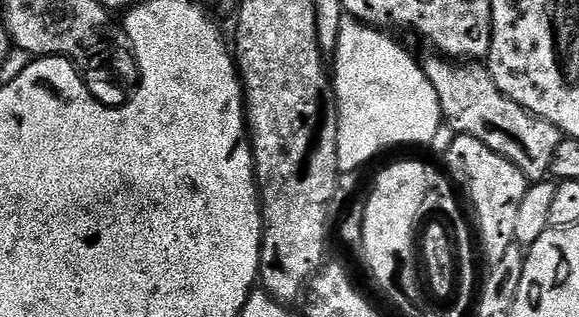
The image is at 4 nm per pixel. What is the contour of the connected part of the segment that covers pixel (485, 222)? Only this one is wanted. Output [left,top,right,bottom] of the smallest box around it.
[445,134,528,264]

